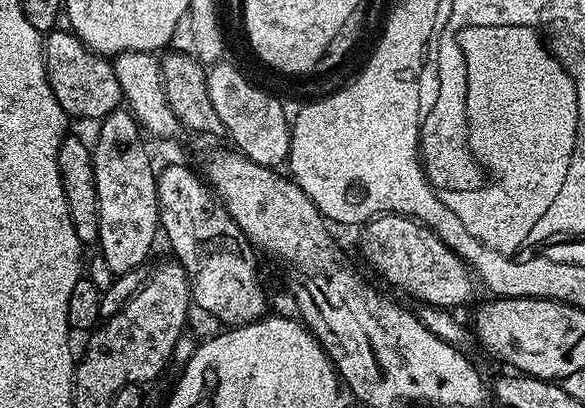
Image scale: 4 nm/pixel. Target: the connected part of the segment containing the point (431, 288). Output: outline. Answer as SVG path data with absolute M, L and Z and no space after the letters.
M385 213L370 220L363 230L361 253L387 284L410 293L420 303L448 310L472 299L475 277L469 266L435 235L435 231L418 220L403 214Z

